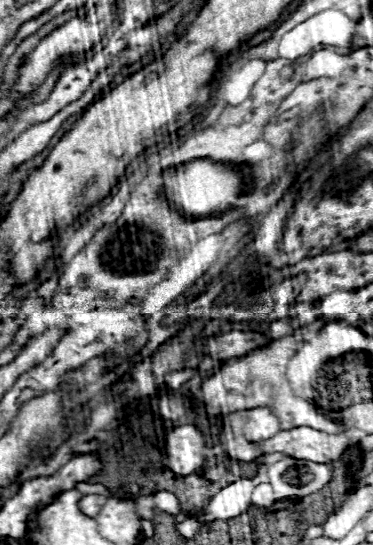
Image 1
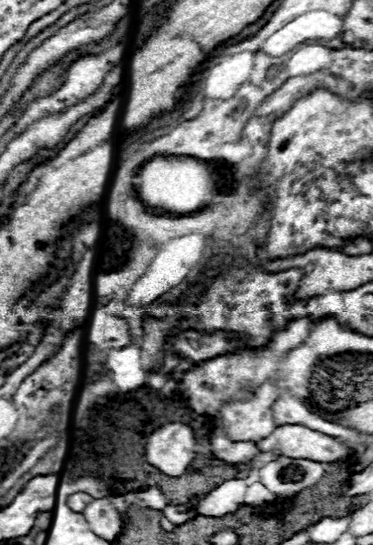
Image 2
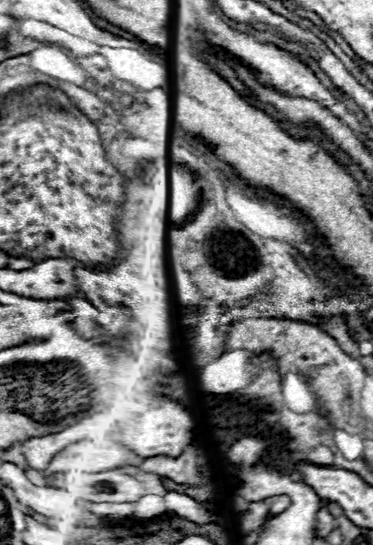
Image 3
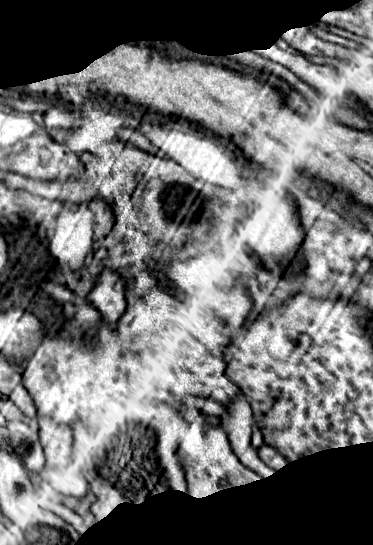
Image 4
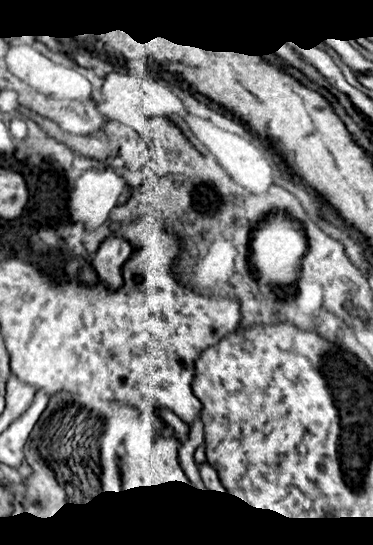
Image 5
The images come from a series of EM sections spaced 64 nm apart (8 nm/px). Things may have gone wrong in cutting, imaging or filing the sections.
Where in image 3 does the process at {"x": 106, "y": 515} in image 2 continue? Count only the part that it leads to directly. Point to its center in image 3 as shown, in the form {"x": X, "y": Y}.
{"x": 254, "y": 516}

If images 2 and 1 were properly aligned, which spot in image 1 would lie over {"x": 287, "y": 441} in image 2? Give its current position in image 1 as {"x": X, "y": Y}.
{"x": 294, "y": 442}

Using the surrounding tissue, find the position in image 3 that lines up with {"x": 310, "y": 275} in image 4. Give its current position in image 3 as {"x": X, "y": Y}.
{"x": 146, "y": 158}

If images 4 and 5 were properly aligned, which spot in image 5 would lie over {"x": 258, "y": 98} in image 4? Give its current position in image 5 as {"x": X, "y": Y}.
{"x": 309, "y": 120}

